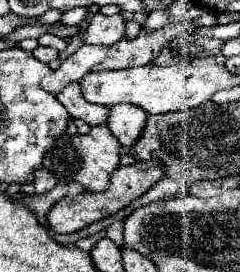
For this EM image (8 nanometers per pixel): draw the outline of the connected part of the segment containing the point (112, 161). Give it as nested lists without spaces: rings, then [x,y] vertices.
[[[94,126],[86,136],[64,134],[56,138],[56,146],[52,150],[54,168],[58,176],[66,180],[74,180],[90,192],[102,192],[110,184],[110,174],[120,166],[120,150],[122,146],[108,126]]]

